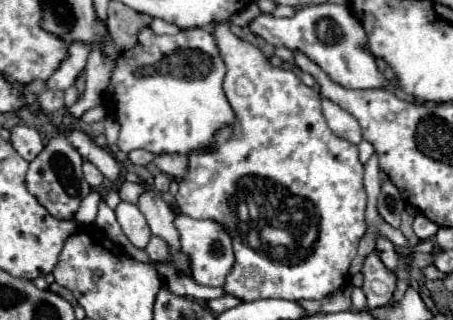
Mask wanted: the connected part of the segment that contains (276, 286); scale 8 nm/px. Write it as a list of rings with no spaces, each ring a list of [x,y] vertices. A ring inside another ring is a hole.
[[[216,22],[214,24],[214,40],[216,40],[216,46],[220,50],[220,56],[226,64],[226,78],[224,78],[224,94],[236,114],[236,120],[232,124],[226,124],[224,128],[220,128],[212,140],[212,146],[206,148],[206,150],[192,150],[188,154],[188,170],[182,178],[178,178],[178,194],[176,194],[176,204],[178,208],[182,210],[182,214],[188,214],[192,218],[210,218],[210,220],[216,220],[224,226],[224,230],[230,234],[232,238],[232,244],[234,244],[234,266],[232,270],[228,272],[228,278],[226,278],[226,284],[224,284],[224,290],[230,294],[230,296],[236,296],[240,300],[260,300],[260,298],[282,298],[282,300],[322,300],[334,292],[338,292],[340,288],[348,286],[350,282],[350,276],[348,276],[348,270],[350,270],[350,262],[352,258],[356,256],[356,250],[358,250],[358,242],[364,238],[366,234],[366,216],[364,216],[364,210],[366,210],[366,192],[364,192],[364,186],[362,186],[362,176],[364,176],[364,166],[360,164],[358,160],[358,146],[348,142],[348,140],[342,140],[338,138],[336,134],[332,134],[332,130],[326,126],[326,120],[324,120],[324,114],[322,114],[322,108],[320,108],[320,94],[314,90],[314,88],[308,88],[292,70],[282,70],[282,68],[276,68],[276,66],[270,66],[268,58],[258,50],[254,48],[252,44],[240,40],[238,36],[232,34],[230,30],[230,22]],[[264,226],[272,226],[272,228],[278,228],[278,230],[286,230],[290,234],[290,246],[288,244],[276,244],[276,246],[270,246],[270,244],[260,244],[260,230]]]

